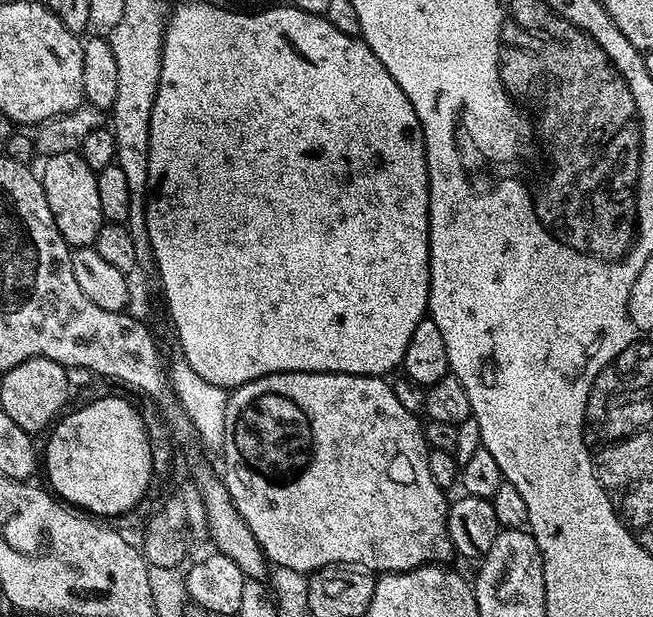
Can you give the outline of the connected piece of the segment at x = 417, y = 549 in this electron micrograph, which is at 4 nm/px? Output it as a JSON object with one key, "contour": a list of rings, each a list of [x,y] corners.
{"contour":[[[271,372],[268,376],[259,380],[249,380],[248,383],[240,385],[239,388],[235,389],[235,391],[229,395],[228,405],[226,406],[226,430],[234,430],[238,446],[254,446],[254,456],[258,456],[258,454],[262,452],[262,458],[260,458],[260,460],[254,458],[256,464],[260,464],[260,466],[272,466],[272,468],[276,468],[276,466],[290,468],[292,462],[294,462],[294,464],[298,462],[298,456],[302,454],[302,446],[306,446],[304,440],[312,440],[312,438],[304,438],[304,436],[306,436],[306,430],[308,430],[308,426],[304,426],[304,418],[306,418],[306,416],[310,416],[310,432],[314,430],[314,444],[316,444],[316,446],[314,446],[314,450],[316,450],[316,452],[314,452],[314,476],[310,476],[310,486],[308,486],[308,488],[304,486],[304,490],[294,490],[294,492],[292,492],[292,496],[304,496],[304,498],[294,498],[292,502],[294,502],[294,508],[296,508],[296,512],[300,514],[300,518],[306,522],[306,528],[314,528],[314,540],[316,540],[316,544],[318,544],[318,560],[320,560],[320,562],[327,562],[329,566],[359,566],[361,569],[371,570],[376,574],[382,574],[382,566],[386,566],[386,572],[408,572],[411,568],[436,566],[441,562],[448,562],[450,558],[453,559],[454,549],[448,537],[449,501],[447,499],[444,500],[444,496],[446,496],[445,489],[439,488],[434,482],[434,478],[430,478],[430,466],[428,465],[430,445],[424,438],[424,424],[417,413],[406,410],[406,408],[398,402],[397,395],[394,394],[392,385],[387,379],[379,376],[355,376],[354,374],[346,374],[345,372]]]}

